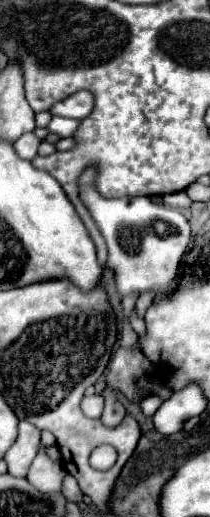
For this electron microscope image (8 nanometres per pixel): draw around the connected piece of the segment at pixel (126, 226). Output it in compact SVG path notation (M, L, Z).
M89 168L87 172L81 174L81 200L87 204L99 232L103 234L103 238L107 242L107 250L109 250L107 266L115 272L115 284L121 292L121 296L127 296L129 292L145 292L145 290L155 290L159 296L159 294L171 290L173 280L177 276L179 260L185 254L189 238L191 238L191 228L189 228L187 218L181 212L177 212L175 208L169 208L169 206L159 204L159 202L151 202L151 198L113 198L113 200L107 200L99 192L95 192L93 180L95 180L93 168Z

